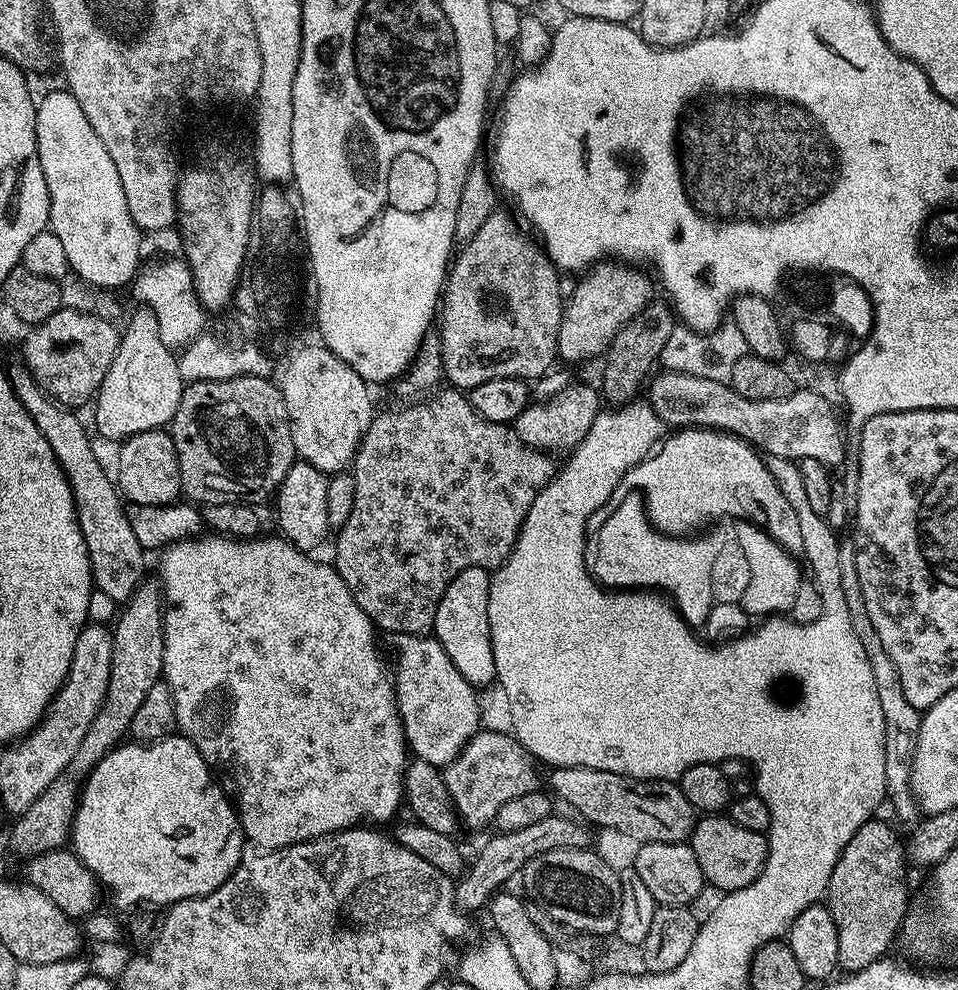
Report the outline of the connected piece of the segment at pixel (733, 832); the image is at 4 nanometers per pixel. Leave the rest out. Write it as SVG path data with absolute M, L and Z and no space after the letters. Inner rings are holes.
M704 814L693 823L690 843L694 850L694 858L698 858L698 866L702 866L702 874L709 885L720 888L721 893L742 890L762 874L762 866L766 866L768 857L768 838L765 833L745 830L733 822L728 814Z

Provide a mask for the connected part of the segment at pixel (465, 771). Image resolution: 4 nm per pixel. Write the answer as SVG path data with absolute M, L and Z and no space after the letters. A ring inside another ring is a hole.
M477 731L472 741L443 769L443 776L453 806L464 828L484 828L496 819L500 807L511 799L539 792L542 772L515 735L504 732Z

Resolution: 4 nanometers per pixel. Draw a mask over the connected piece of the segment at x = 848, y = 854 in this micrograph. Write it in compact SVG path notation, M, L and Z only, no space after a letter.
M871 820L863 824L846 842L846 850L830 874L826 893L826 906L832 911L834 926L838 926L838 965L845 973L866 969L870 963L883 959L896 934L899 935L907 917L908 882L906 880L906 850L903 841L884 822Z

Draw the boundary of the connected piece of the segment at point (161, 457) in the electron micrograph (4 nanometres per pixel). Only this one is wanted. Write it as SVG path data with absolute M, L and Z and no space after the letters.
M155 428L146 430L142 434L134 434L123 441L119 448L118 488L131 503L165 505L173 503L181 495L178 454L172 437L167 431Z

